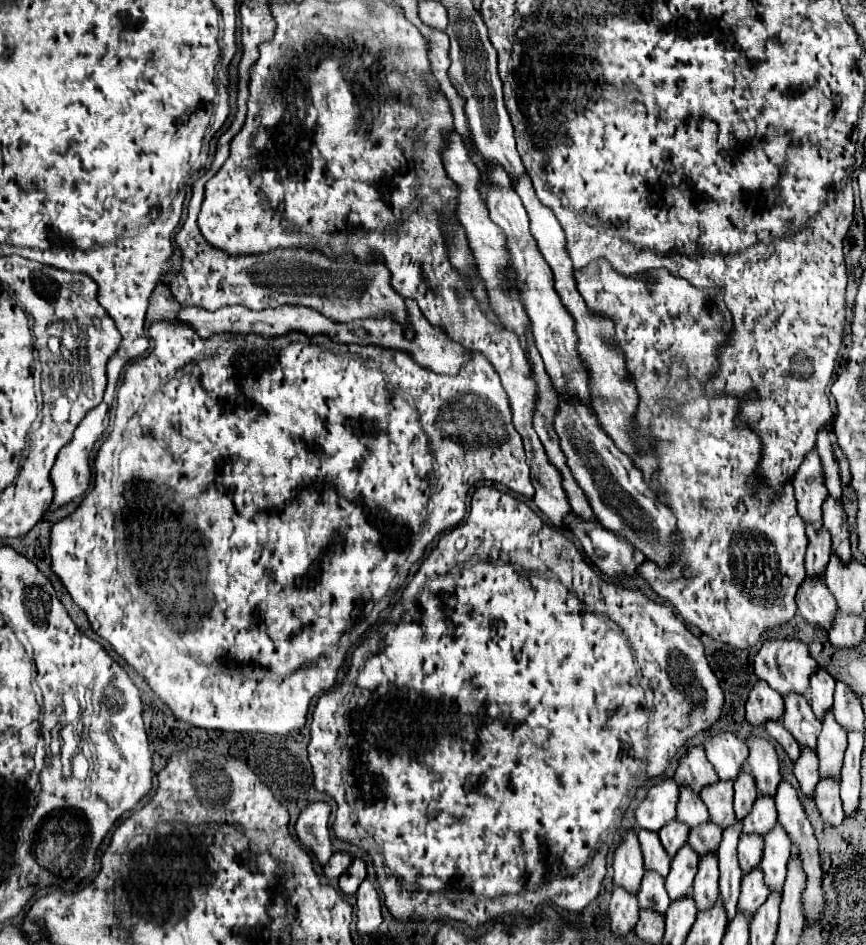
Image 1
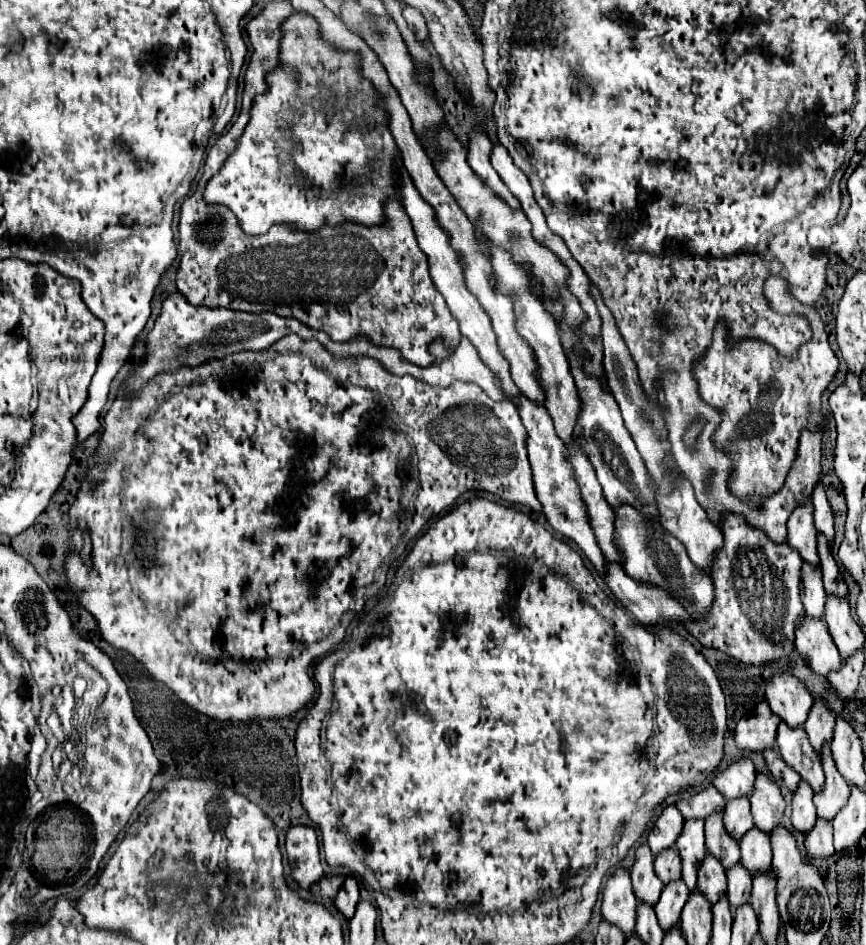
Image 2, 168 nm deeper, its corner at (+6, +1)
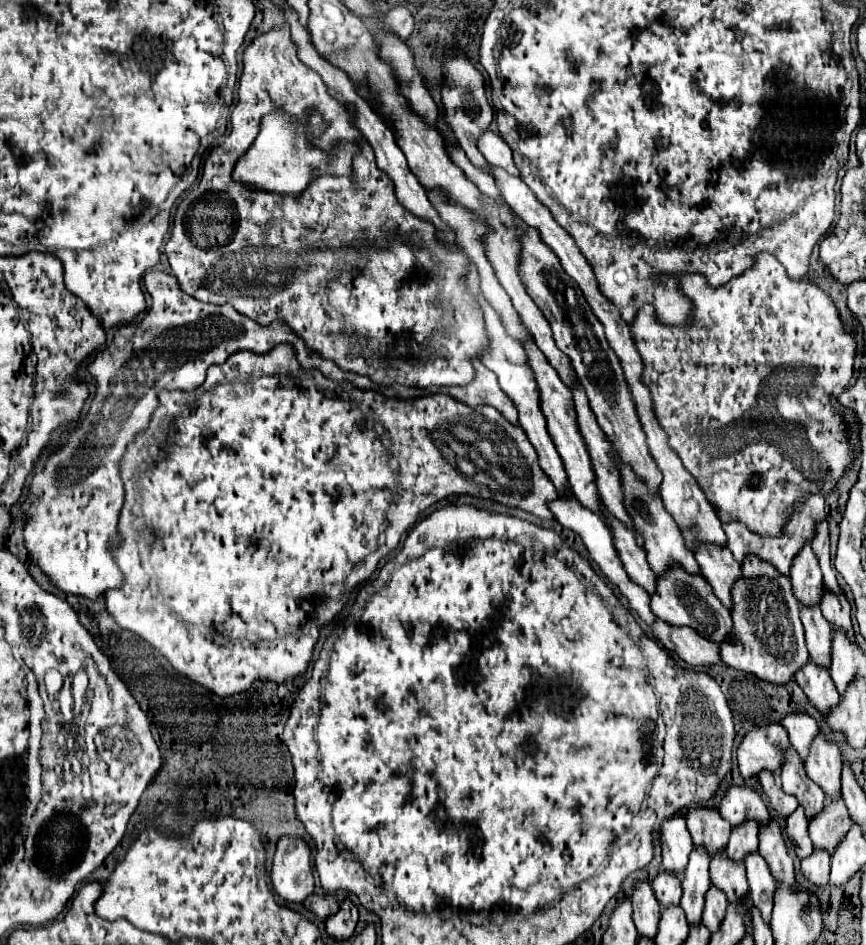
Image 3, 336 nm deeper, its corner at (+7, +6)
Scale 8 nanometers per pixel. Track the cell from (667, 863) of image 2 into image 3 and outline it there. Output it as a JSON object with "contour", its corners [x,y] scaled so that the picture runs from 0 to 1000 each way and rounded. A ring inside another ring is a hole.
{"contour":[[[763,921],[759,925],[759,929],[754,931],[754,944],[756,944],[756,950],[761,952],[763,961],[784,959],[786,933],[784,933],[784,929],[779,929],[779,925],[770,925],[770,921]]]}

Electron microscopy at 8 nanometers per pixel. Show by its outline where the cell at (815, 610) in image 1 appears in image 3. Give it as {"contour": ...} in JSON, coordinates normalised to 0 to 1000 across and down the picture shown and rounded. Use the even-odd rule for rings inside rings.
{"contour":[[[927,705],[927,709],[923,709],[923,713],[918,715],[918,722],[925,726],[925,730],[930,732],[932,741],[936,747],[941,747],[950,758],[955,758],[960,753],[962,747],[969,745],[971,737],[967,734],[957,709],[946,709],[943,705]]]}

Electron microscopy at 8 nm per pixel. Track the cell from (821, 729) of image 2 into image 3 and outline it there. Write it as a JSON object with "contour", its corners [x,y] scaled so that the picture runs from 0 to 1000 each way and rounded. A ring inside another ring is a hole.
{"contour":[[[946,777],[941,781],[941,789],[936,789],[936,802],[932,802],[930,806],[930,819],[950,834],[950,838],[957,842],[957,844],[969,844],[971,840],[971,798],[969,798],[969,792],[964,787],[957,787],[950,777]]]}

